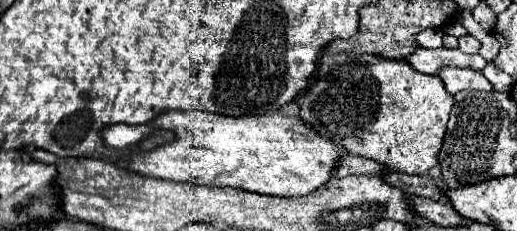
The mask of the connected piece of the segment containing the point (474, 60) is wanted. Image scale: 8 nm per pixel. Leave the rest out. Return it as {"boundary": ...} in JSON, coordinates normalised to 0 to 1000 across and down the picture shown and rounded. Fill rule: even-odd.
{"boundary":[[[810,203],[795,247],[787,247],[787,264],[810,316],[830,325],[845,325],[849,299],[857,290],[907,290],[919,307],[934,307],[934,290],[942,281],[942,264],[930,238],[899,238],[888,229],[888,212],[857,212],[857,203],[849,212]]]}

